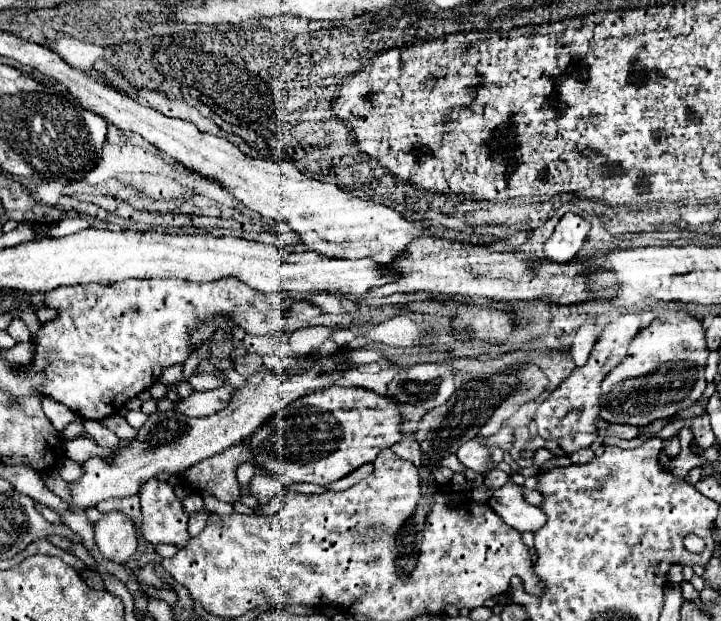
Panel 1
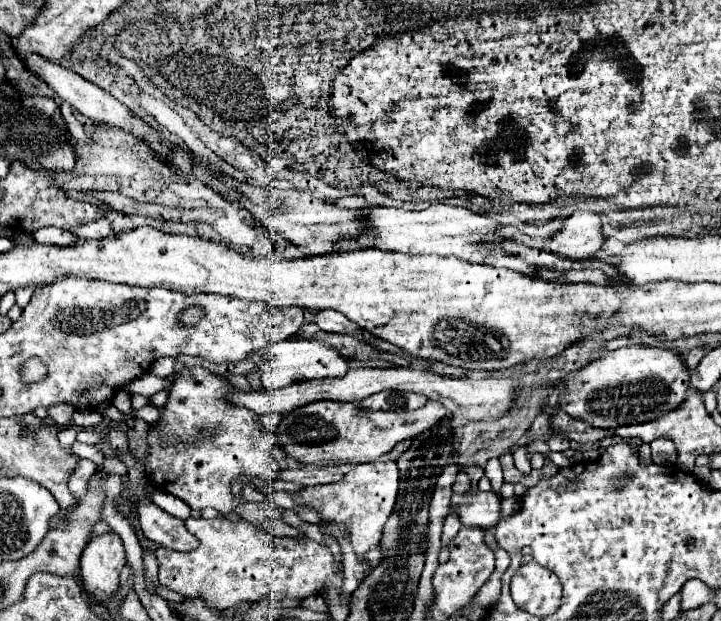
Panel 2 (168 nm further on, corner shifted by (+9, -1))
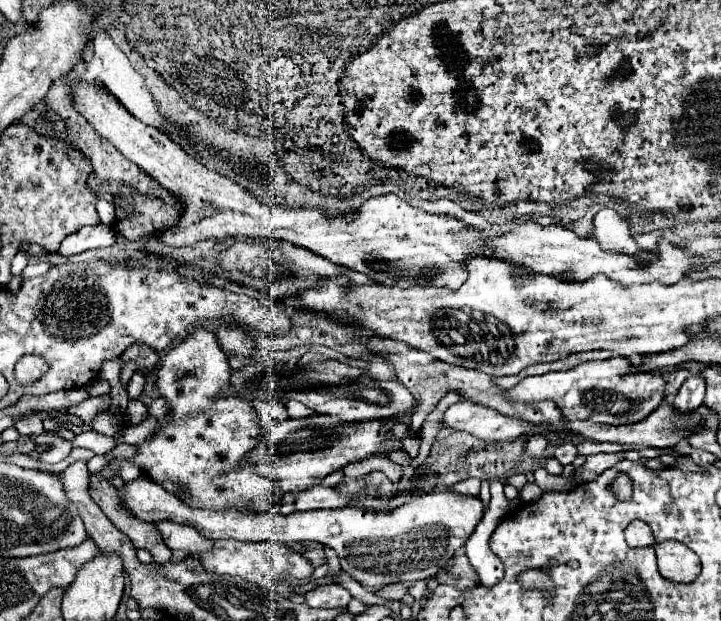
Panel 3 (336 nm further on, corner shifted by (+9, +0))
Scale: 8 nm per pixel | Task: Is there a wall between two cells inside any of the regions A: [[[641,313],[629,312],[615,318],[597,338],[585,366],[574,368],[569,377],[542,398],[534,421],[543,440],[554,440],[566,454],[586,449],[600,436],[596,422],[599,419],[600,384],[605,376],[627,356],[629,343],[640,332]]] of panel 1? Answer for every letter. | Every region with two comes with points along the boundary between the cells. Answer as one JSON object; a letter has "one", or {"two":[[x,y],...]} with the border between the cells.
{"A":"one"}

